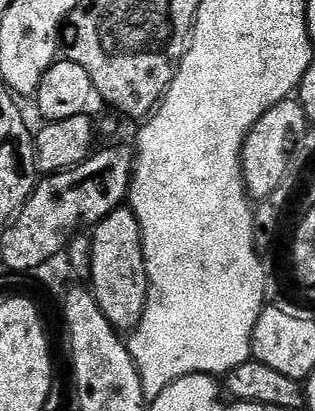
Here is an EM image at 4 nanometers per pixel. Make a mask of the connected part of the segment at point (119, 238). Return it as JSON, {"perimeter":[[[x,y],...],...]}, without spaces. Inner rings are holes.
{"perimeter":[[[118,208],[92,227],[90,248],[91,293],[103,316],[118,332],[137,329],[149,301],[149,277],[141,247],[141,226],[128,208]]]}

